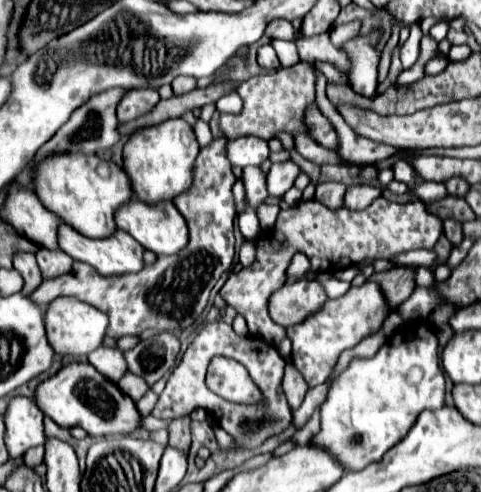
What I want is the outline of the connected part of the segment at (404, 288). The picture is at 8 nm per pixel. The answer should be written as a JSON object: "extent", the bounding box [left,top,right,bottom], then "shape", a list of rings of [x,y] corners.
{"extent":[369,266,415,310],"shape":[[[401,266],[401,268],[387,270],[387,272],[377,272],[369,280],[379,284],[391,310],[395,310],[403,300],[407,300],[411,296],[411,292],[415,290],[413,266],[409,266],[409,268]]]}

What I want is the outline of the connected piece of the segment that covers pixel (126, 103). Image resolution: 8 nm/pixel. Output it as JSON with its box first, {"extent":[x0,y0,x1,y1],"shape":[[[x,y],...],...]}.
{"extent":[117,88,159,122],"shape":[[[141,88],[141,90],[129,90],[127,96],[123,96],[123,100],[119,102],[117,108],[117,118],[119,122],[133,122],[141,116],[145,116],[147,112],[151,112],[155,108],[155,104],[159,102],[159,94],[153,88]]]}

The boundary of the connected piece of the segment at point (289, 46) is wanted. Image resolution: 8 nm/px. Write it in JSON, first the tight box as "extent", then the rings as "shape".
{"extent":[271,40,299,66],"shape":[[[273,40],[273,42],[271,42],[271,46],[275,48],[275,52],[277,52],[277,56],[279,56],[281,66],[291,66],[291,64],[297,64],[299,54],[297,54],[295,42],[287,42],[287,40]]]}

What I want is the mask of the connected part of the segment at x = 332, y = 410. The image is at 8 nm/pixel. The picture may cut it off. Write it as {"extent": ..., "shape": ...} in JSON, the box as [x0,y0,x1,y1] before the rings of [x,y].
{"extent":[311,322,445,472],"shape":[[[413,322],[413,328],[411,324],[403,324],[401,328],[403,330],[397,330],[373,358],[353,358],[351,364],[335,378],[327,400],[323,402],[321,430],[311,440],[335,454],[349,472],[363,470],[371,462],[379,462],[383,454],[409,432],[421,410],[445,404],[445,376],[439,368],[439,340],[435,330],[431,330],[433,326],[427,322]]]}

